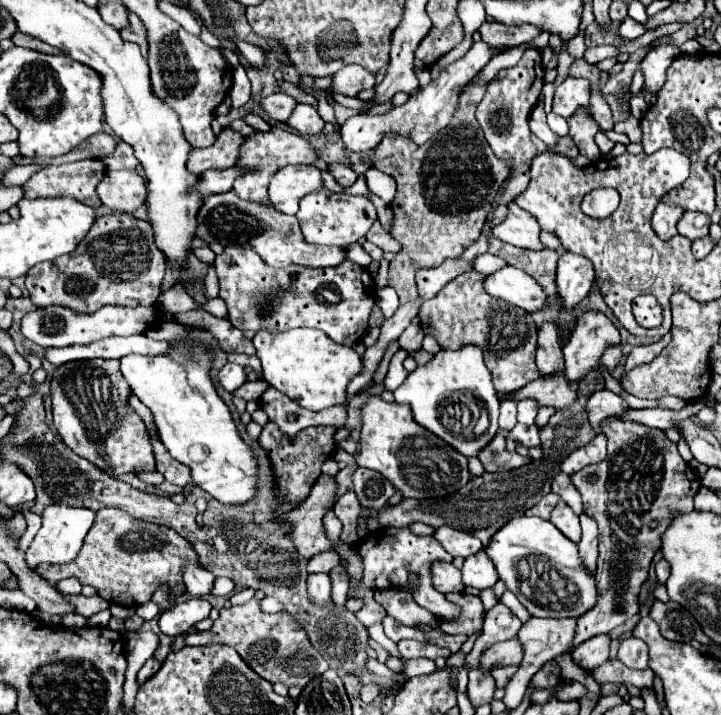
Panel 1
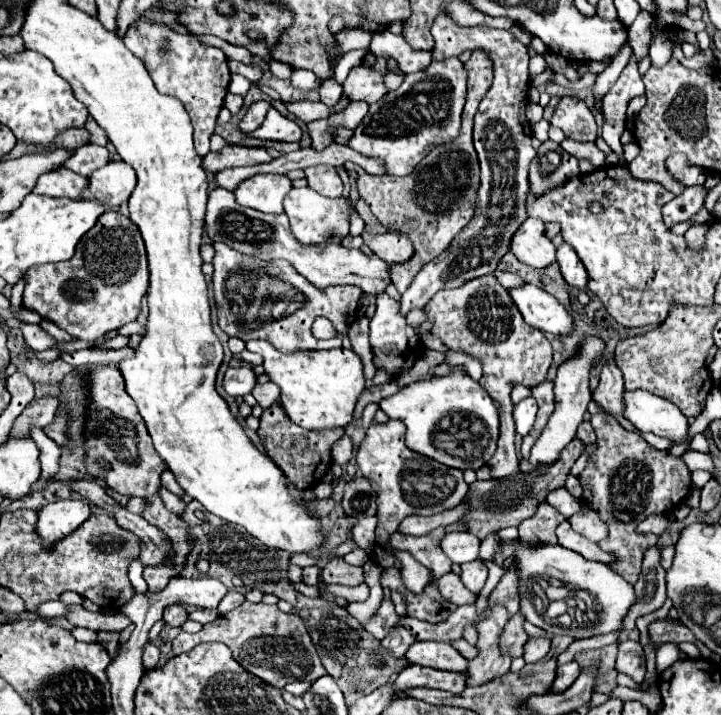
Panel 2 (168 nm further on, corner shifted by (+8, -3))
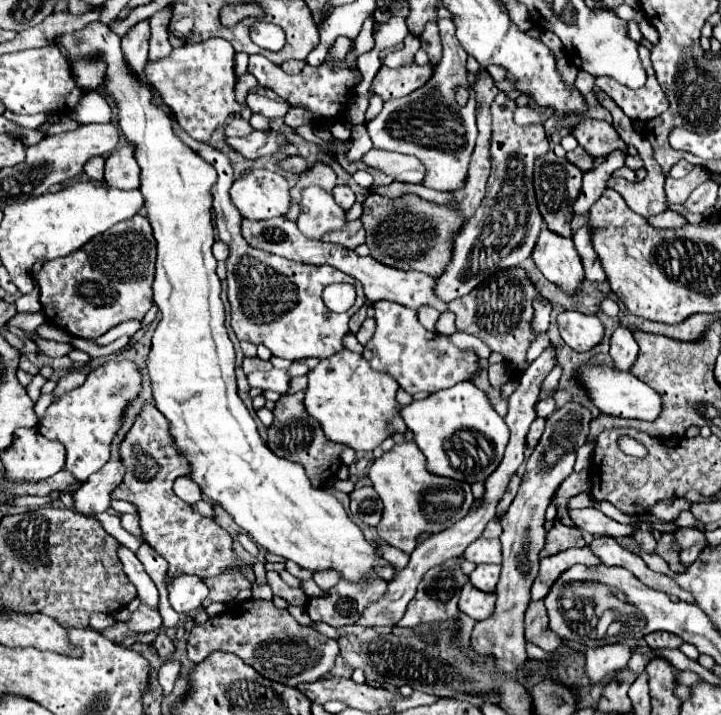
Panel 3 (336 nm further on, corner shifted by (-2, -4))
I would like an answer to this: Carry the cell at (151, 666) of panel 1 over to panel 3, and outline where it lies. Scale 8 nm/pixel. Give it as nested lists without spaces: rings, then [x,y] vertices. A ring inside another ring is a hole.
[[[159,635],[159,637],[153,641],[153,647],[157,649],[157,655],[159,655],[159,657],[165,657],[165,659],[173,657],[175,647],[173,647],[173,643],[171,643],[171,639],[169,639],[167,635]]]

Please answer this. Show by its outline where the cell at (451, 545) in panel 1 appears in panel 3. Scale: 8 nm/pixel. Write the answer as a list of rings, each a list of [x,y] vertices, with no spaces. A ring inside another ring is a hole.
[[[479,537],[465,549],[463,557],[473,563],[501,563],[501,543],[499,539]]]

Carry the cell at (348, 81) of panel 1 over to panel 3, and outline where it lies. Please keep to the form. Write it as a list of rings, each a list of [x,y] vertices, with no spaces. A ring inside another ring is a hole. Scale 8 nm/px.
[[[413,63],[413,65],[399,67],[399,69],[389,69],[383,65],[377,71],[377,75],[371,83],[371,89],[383,101],[403,97],[403,95],[409,95],[413,89],[419,89],[421,85],[425,85],[433,73],[431,69],[433,69],[431,63],[425,67],[419,67],[417,63]]]

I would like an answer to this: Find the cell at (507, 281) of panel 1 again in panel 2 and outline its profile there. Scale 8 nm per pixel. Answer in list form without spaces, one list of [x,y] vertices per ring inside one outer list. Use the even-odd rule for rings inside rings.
[[[525,284],[521,288],[509,290],[513,296],[513,302],[521,310],[523,318],[533,324],[535,328],[549,332],[549,334],[571,334],[575,330],[571,314],[545,290]]]

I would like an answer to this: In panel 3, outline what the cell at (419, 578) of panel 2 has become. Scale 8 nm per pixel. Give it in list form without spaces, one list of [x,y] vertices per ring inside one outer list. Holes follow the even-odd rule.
[[[403,441],[383,453],[371,463],[367,475],[385,505],[381,523],[377,525],[379,537],[407,555],[413,553],[419,533],[439,533],[449,529],[467,515],[469,505],[475,499],[469,483],[451,481],[449,477],[429,473],[425,467],[425,457],[413,441]]]

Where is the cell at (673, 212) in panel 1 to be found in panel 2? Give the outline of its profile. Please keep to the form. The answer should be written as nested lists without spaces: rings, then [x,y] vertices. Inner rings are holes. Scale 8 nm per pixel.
[[[689,186],[679,196],[675,196],[669,204],[663,206],[663,220],[667,226],[673,226],[673,222],[687,222],[691,220],[705,202],[705,186]]]

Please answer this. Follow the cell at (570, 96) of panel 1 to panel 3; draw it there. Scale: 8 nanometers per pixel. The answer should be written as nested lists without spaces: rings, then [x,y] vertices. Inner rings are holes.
[[[581,119],[573,129],[571,129],[573,137],[579,141],[579,145],[591,153],[593,157],[605,157],[615,149],[623,149],[627,147],[617,131],[613,129],[613,125],[609,125],[607,121],[599,121],[599,119]]]

